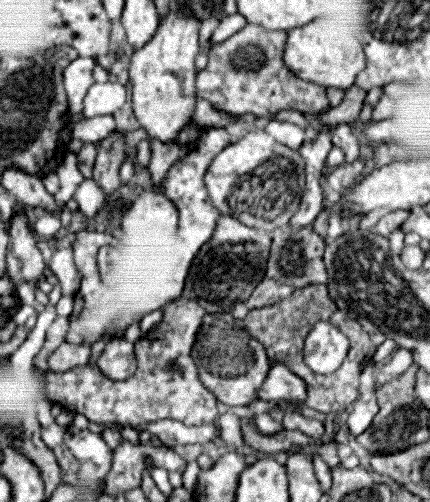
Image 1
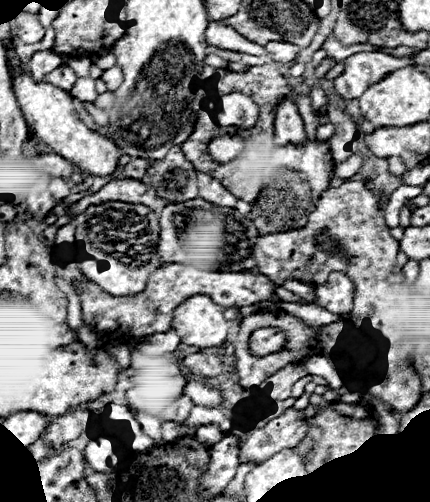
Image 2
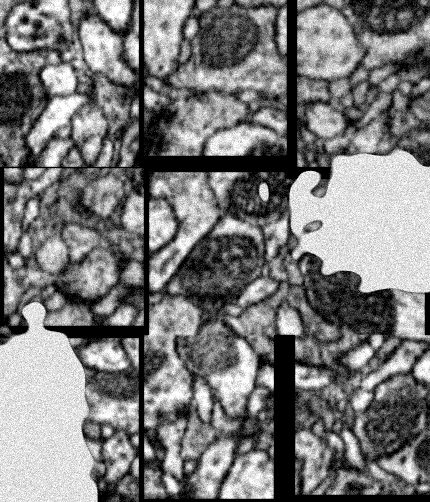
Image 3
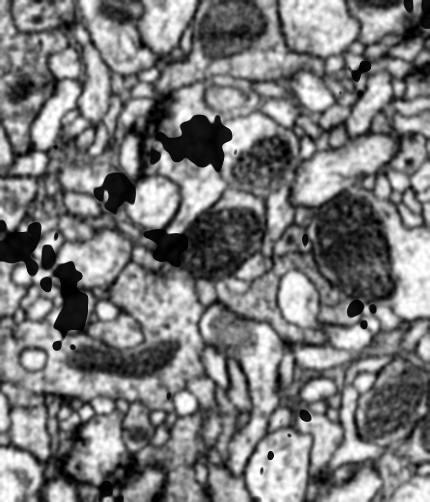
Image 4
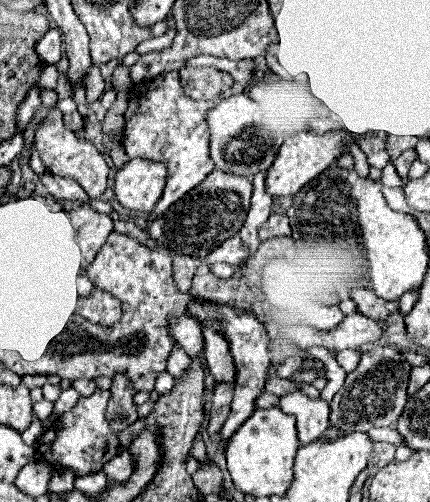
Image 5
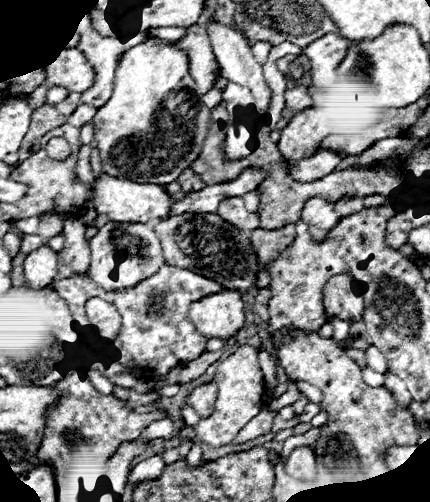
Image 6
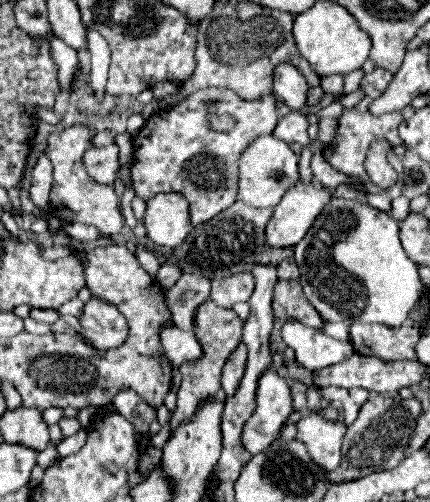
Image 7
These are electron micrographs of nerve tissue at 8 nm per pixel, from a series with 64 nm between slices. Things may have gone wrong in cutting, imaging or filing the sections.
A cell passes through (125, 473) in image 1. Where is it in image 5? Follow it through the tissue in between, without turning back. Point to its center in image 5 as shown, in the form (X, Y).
(122, 413)

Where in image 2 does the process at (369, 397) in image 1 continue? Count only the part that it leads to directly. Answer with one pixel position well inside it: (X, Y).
(282, 51)

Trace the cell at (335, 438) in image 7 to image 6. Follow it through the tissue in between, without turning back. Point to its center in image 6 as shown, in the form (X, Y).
(324, 55)

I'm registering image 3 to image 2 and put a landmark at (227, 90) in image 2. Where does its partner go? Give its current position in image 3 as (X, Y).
(348, 336)

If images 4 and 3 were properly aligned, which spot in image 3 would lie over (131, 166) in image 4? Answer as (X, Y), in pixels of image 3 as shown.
(131, 175)

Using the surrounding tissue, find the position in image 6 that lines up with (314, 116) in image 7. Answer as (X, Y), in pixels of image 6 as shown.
(48, 241)

